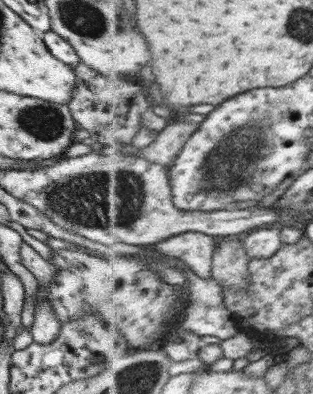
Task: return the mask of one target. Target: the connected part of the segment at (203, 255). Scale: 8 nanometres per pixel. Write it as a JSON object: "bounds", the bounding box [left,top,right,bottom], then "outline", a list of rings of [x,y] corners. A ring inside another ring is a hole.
{"bounds":[149,231,217,279],"outline":[[[189,231],[149,248],[166,256],[178,258],[189,264],[201,277],[211,279],[217,241],[217,237],[204,232]]]}

